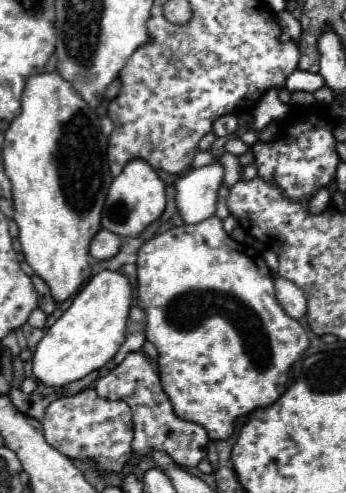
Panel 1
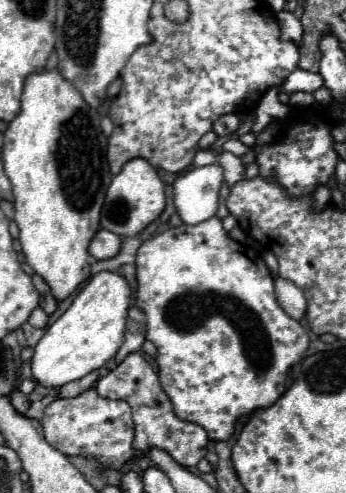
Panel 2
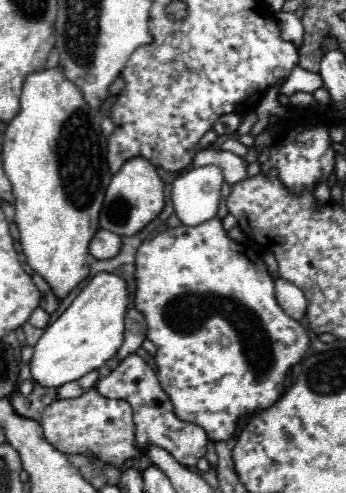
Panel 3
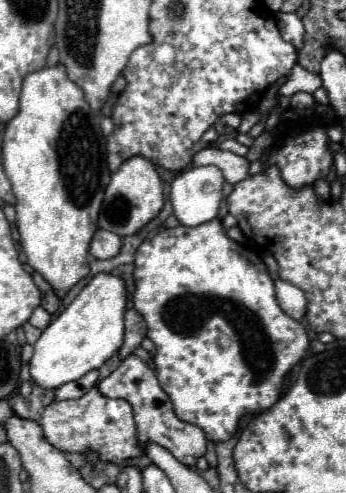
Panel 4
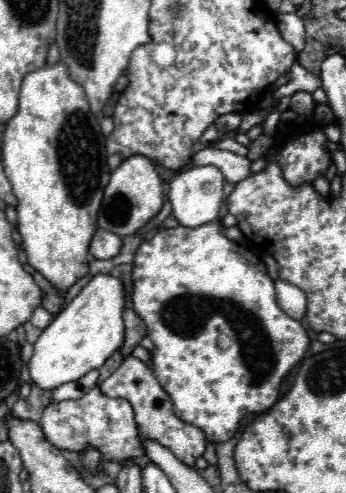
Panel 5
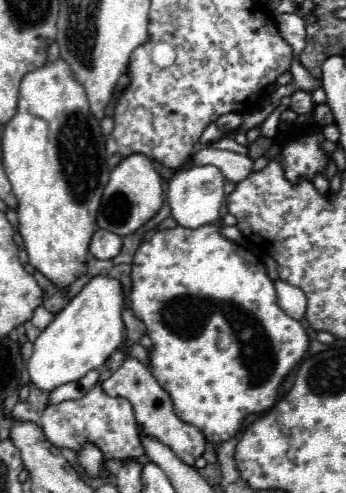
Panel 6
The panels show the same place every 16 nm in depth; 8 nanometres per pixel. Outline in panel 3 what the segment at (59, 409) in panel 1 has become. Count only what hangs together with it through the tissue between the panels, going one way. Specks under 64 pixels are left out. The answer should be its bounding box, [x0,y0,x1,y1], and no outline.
[40,388,142,466]

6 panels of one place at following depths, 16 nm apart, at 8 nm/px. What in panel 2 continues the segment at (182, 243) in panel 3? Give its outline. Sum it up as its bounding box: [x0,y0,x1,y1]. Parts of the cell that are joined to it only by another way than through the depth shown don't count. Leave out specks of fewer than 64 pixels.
[136,218,308,442]

